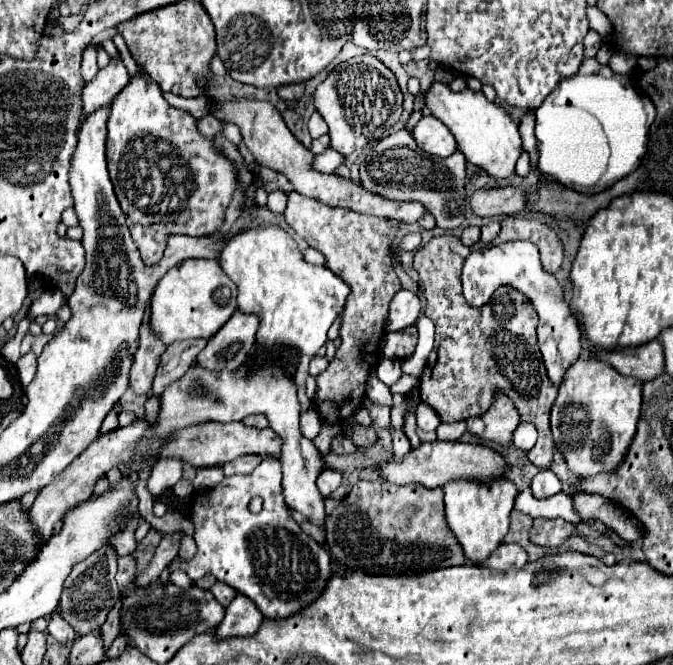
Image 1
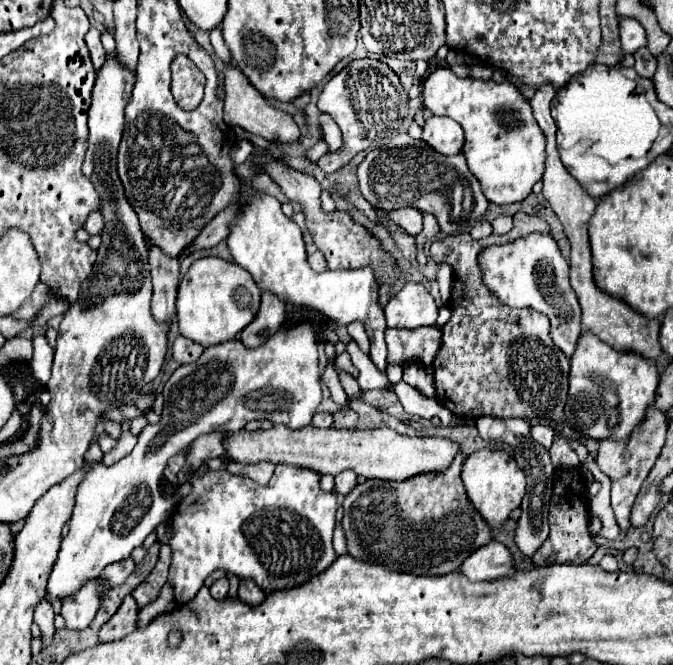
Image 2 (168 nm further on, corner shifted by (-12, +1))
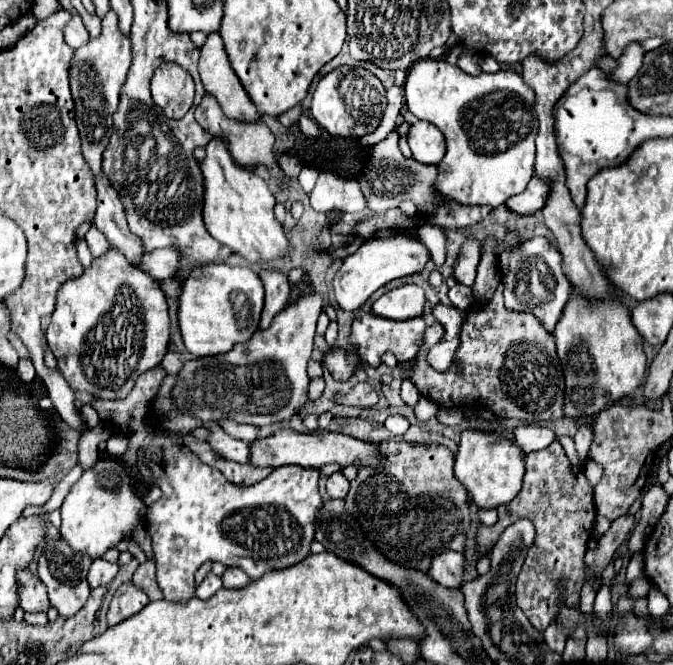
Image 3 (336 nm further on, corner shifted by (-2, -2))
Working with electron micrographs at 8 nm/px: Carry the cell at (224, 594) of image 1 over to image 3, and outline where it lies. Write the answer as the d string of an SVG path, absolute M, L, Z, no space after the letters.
M208 573L208 575L204 577L204 581L196 587L196 597L200 597L200 599L210 599L220 587L222 587L222 579L220 579L218 575L214 575L214 573Z

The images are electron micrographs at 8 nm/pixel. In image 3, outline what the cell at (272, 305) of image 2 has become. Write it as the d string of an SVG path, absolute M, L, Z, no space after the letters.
M262 269L260 279L266 289L266 303L260 319L260 329L266 329L272 323L274 315L286 307L290 297L290 285L286 275L276 269Z

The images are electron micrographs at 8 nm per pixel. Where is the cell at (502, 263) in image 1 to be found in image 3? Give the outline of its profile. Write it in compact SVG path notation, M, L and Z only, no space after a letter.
M534 237L524 241L522 245L508 249L498 255L498 269L504 283L504 299L506 309L530 309L532 315L536 315L542 325L548 331L554 331L562 307L566 305L566 299L572 291L572 283L568 281L564 269L562 269L562 255L554 245L548 243L544 237Z

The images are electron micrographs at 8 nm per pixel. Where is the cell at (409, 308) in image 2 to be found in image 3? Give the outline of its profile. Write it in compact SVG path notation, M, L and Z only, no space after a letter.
M404 285L394 291L384 293L380 299L374 301L372 311L386 317L386 319L412 319L412 317L422 316L424 311L424 289L418 285Z

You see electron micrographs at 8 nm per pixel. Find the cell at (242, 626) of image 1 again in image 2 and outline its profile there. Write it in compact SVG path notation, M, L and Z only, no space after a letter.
M240 580L240 588L238 588L238 598L244 604L250 606L260 606L266 600L266 594L252 582L252 580Z

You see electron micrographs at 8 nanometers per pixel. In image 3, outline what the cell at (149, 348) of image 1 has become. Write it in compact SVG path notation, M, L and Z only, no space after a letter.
M104 173L96 175L94 181L98 193L98 209L94 215L94 225L106 235L106 239L114 249L120 249L126 255L126 259L138 259L138 255L144 253L142 243L138 243L138 239L130 235L122 201L116 189L110 185Z

